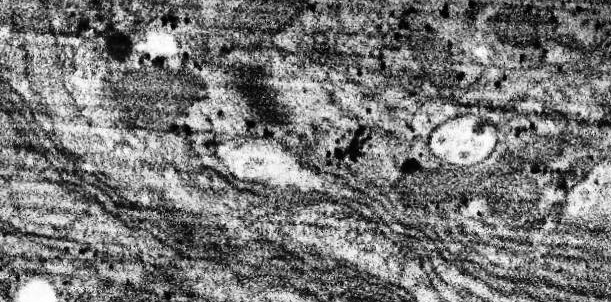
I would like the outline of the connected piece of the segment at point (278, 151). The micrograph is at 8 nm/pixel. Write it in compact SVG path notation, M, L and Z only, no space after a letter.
M250 136L250 138L232 138L216 146L218 158L226 166L226 174L244 180L244 182L258 182L264 186L272 186L276 190L288 192L290 188L300 188L300 192L318 192L330 198L354 198L354 200L366 200L366 194L360 190L354 190L340 182L340 178L332 174L316 170L308 164L302 164L302 158L288 150L288 146L282 140L270 138L270 136Z

